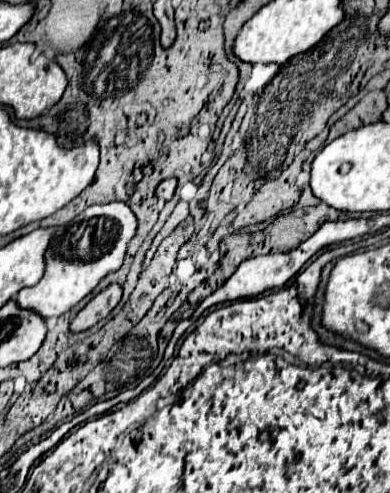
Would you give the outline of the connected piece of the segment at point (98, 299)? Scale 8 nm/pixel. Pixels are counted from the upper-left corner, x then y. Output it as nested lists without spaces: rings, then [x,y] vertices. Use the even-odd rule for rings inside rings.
[[[111,284],[107,288],[103,288],[101,292],[97,292],[89,302],[87,306],[75,316],[71,328],[73,332],[83,332],[91,326],[95,326],[99,320],[107,318],[109,312],[117,306],[117,302],[121,300],[121,286],[119,284]]]

